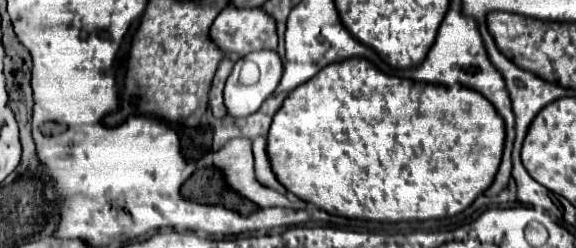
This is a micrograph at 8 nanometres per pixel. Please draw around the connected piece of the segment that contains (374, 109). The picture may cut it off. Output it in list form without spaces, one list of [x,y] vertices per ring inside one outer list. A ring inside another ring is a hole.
[[[349,58],[347,62],[333,62],[331,66],[325,66],[319,74],[315,74],[315,78],[307,80],[303,86],[297,86],[285,98],[269,130],[267,154],[271,158],[275,176],[287,188],[287,192],[299,196],[301,200],[309,204],[315,204],[317,208],[329,214],[339,214],[339,216],[355,218],[355,220],[373,220],[373,222],[405,222],[405,220],[445,218],[445,216],[455,216],[463,212],[479,194],[483,194],[493,184],[501,164],[503,146],[505,146],[505,122],[497,114],[495,106],[487,102],[487,98],[483,98],[479,92],[467,90],[467,86],[435,86],[435,84],[423,84],[423,82],[405,80],[397,76],[387,76],[373,62],[367,62],[367,58]],[[357,196],[391,196],[399,200],[391,202],[383,198],[357,198]]]

